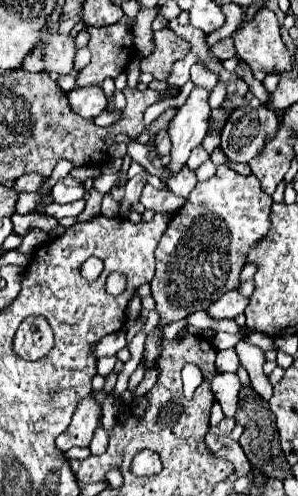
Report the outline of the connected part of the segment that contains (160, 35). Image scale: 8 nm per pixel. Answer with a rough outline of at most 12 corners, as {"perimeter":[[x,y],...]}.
{"perimeter":[[171,28],[155,32],[155,50],[141,72],[167,80],[175,60],[191,50]]}

